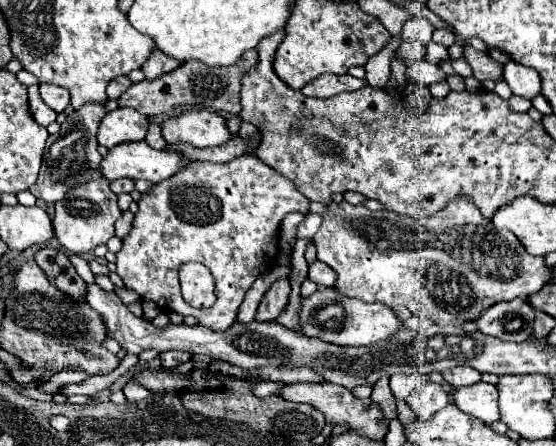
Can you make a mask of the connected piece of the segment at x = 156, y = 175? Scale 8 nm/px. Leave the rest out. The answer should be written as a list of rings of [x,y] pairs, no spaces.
[[[138,141],[122,143],[110,149],[110,153],[102,159],[100,171],[108,181],[130,177],[134,181],[146,179],[150,183],[160,183],[186,169],[188,163],[190,161],[178,151],[156,151],[146,141]]]

